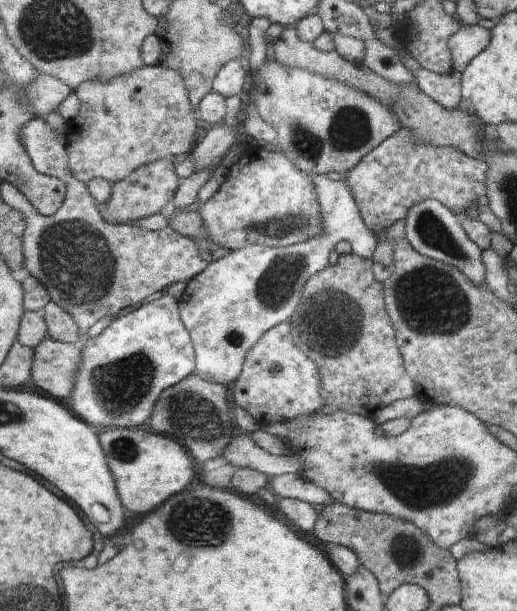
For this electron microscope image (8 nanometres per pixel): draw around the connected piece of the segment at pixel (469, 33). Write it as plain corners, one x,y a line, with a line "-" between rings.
476,25
461,27
450,40
453,53
453,68
463,72
464,68
490,43
491,29

